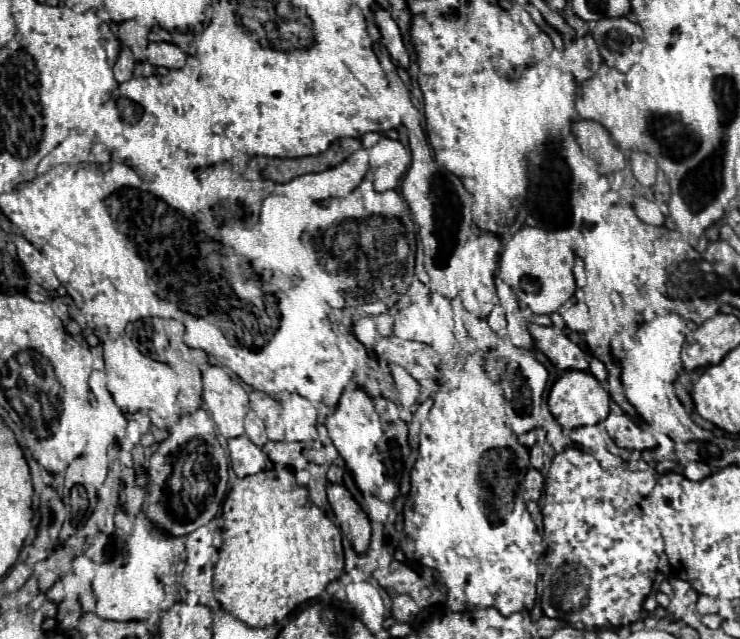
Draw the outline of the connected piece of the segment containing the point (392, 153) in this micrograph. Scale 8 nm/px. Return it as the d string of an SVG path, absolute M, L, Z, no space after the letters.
M384 137L378 145L368 149L368 155L374 189L376 191L396 189L410 167L408 151L398 141Z

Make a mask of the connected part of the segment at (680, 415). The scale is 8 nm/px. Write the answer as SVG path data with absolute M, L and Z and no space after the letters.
M662 315L652 321L644 321L632 339L632 349L624 349L622 357L622 383L626 401L632 405L634 413L658 433L672 437L674 441L692 439L712 439L712 433L690 421L686 407L678 401L674 393L674 381L684 371L682 353L686 345L686 321L682 315Z

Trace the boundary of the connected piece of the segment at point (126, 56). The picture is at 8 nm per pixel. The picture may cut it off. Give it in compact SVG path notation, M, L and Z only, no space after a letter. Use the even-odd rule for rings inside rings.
M120 45L120 55L116 59L116 63L112 65L114 71L114 79L118 83L124 83L132 77L132 69L134 69L134 57L130 53L130 49L126 45Z

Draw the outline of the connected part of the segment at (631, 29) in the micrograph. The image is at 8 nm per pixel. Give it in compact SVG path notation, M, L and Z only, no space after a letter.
M604 17L602 21L598 21L598 25L594 25L592 29L592 37L596 37L602 61L610 67L616 67L618 71L628 71L636 61L638 51L642 49L642 41L638 39L636 31L638 25L628 17Z

